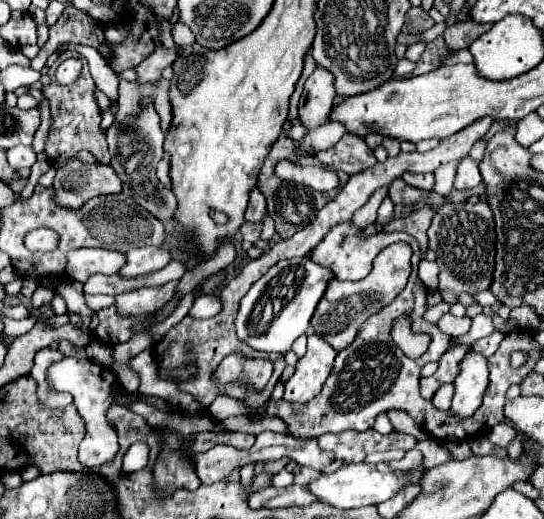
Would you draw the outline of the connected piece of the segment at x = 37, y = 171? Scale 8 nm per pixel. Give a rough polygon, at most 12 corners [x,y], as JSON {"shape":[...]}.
{"shape":[[38,154],[30,168],[29,179],[19,200],[32,195],[38,179],[51,167],[49,158]]}

